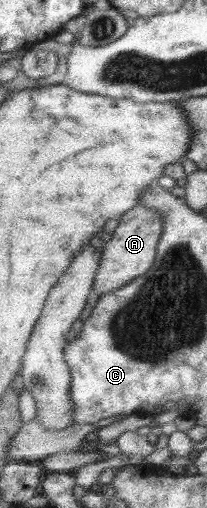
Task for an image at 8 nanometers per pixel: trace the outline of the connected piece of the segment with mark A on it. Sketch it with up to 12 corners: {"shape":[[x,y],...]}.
{"shape":[[139,203],[101,246],[91,284],[112,292],[153,264],[162,219]]}

